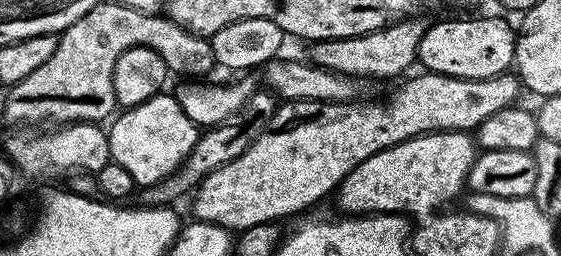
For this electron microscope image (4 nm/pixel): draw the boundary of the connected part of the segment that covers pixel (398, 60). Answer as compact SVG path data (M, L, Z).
M423 18L404 19L401 23L395 23L384 28L383 31L375 31L362 37L353 39L327 39L321 43L312 43L311 62L317 67L325 67L331 71L337 71L343 75L355 75L361 81L368 79L392 79L395 75L403 76L411 63L417 62L420 54L420 42L424 37L426 23Z

